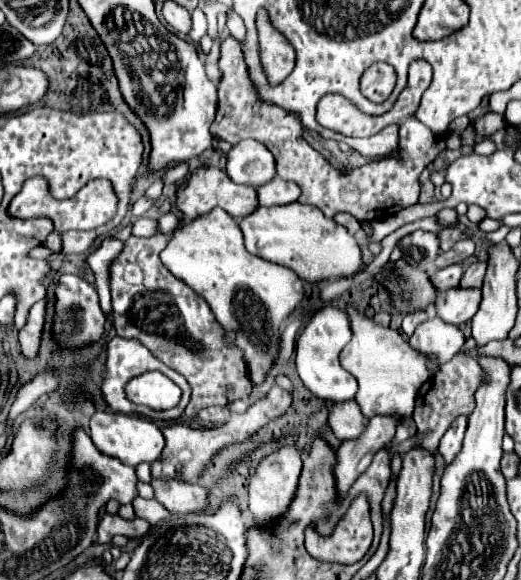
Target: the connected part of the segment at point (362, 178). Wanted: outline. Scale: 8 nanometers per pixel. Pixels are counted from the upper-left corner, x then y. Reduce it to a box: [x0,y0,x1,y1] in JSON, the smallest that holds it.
[211,36,443,223]

